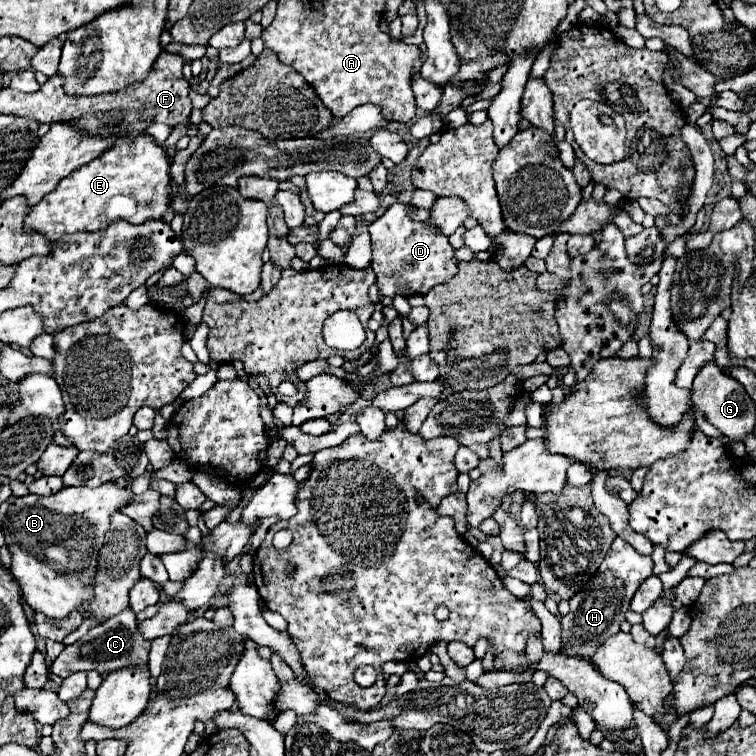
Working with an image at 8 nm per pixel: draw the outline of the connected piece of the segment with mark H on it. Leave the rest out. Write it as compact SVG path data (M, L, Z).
M616 538L612 542L606 558L602 560L600 568L596 570L596 574L586 584L586 588L582 588L580 592L576 592L576 596L572 596L570 612L560 618L560 626L562 626L562 652L566 652L566 656L576 656L576 658L588 660L590 656L594 656L594 650L602 642L606 642L610 636L620 632L620 624L626 620L626 612L630 610L630 600L632 600L634 592L638 590L638 586L652 574L652 568L654 568L654 562L652 562L650 556L638 554L630 544L626 544L624 540Z

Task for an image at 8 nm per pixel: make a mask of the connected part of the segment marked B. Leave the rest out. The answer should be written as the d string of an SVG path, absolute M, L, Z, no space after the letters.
M106 482L100 484L98 488L88 488L88 486L62 488L58 494L52 496L28 494L16 498L16 502L8 506L6 516L2 520L2 528L4 528L4 540L12 554L10 572L20 584L24 600L36 612L42 612L50 618L66 618L72 610L82 608L82 604L94 598L92 582L98 566L98 552L104 544L104 534L110 526L110 516L126 508L126 504L130 504L132 498L134 498L132 490L122 488L116 482Z

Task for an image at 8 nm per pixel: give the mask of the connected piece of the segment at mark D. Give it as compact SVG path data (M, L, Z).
M392 204L378 220L368 226L372 236L372 270L378 278L378 290L382 296L412 296L426 294L434 286L452 280L458 274L458 260L454 258L454 248L438 228L430 228L426 222L416 222L410 218L410 212L416 210L410 204Z

